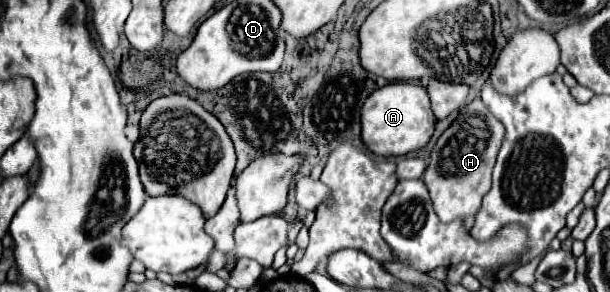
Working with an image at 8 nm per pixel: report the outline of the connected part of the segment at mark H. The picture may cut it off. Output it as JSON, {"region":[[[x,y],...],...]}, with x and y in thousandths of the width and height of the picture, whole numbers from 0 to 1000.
{"region":[[[787,336],[761,363],[751,404],[741,418],[741,432],[718,473],[705,521],[702,575],[692,616],[705,658],[711,726],[718,733],[721,760],[764,753],[767,740],[780,740],[780,726],[787,726],[787,699],[800,664],[800,644],[807,637],[803,603],[823,473],[826,473],[823,418],[813,411],[797,377]]]}

